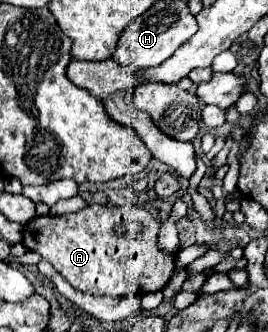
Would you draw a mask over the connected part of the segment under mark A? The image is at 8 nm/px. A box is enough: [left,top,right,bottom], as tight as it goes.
[22,204,176,298]

